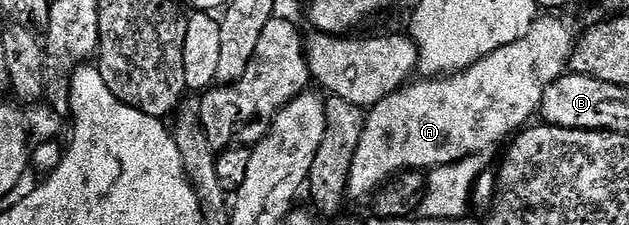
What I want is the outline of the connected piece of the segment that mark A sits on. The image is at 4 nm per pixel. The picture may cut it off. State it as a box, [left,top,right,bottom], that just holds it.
[348,16,575,202]

